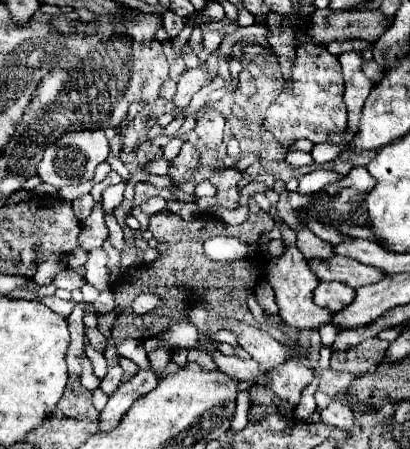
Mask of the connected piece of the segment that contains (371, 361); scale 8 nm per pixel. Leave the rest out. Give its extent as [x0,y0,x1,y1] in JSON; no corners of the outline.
[330,338,388,376]

